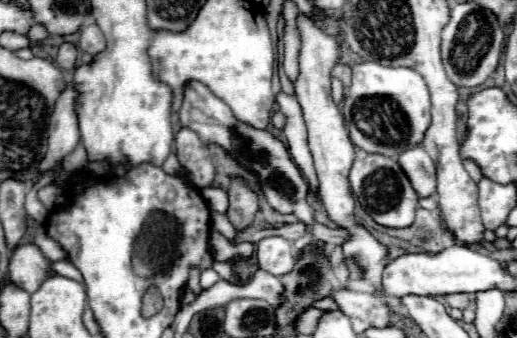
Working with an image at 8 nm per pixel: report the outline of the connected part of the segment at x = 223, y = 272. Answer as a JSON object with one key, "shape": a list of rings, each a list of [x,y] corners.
{"shape":[[[215,262],[213,268],[219,272],[219,276],[231,284],[239,284],[239,274],[227,264],[227,262]]]}

